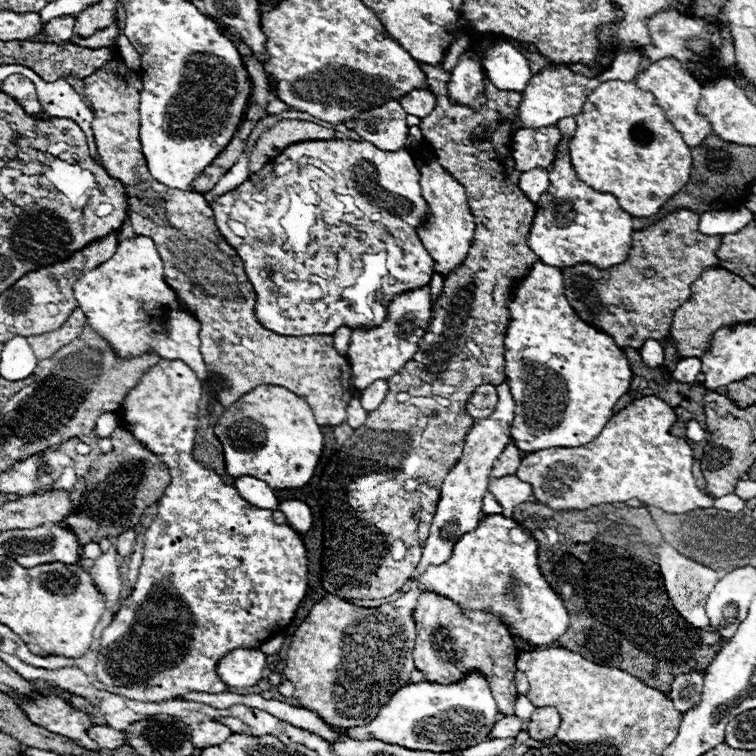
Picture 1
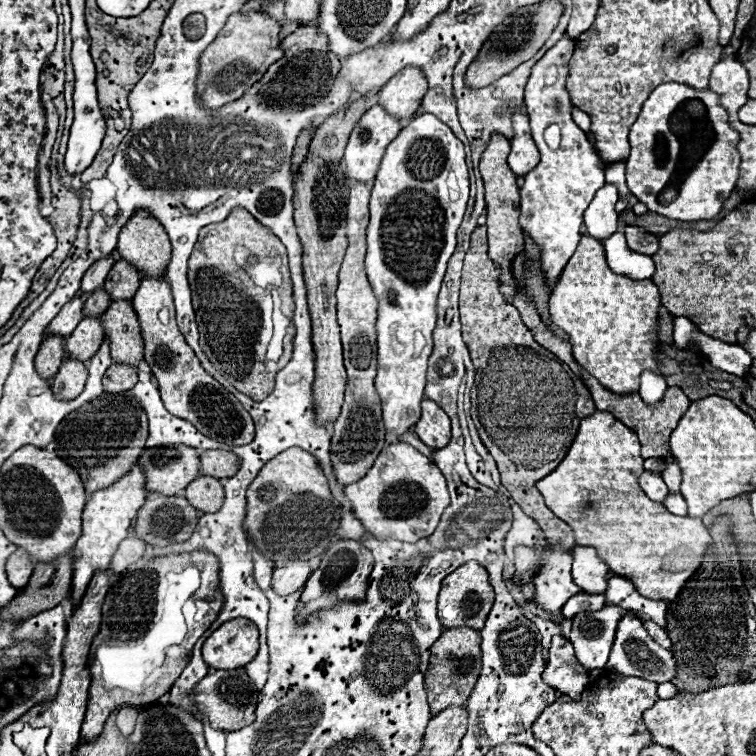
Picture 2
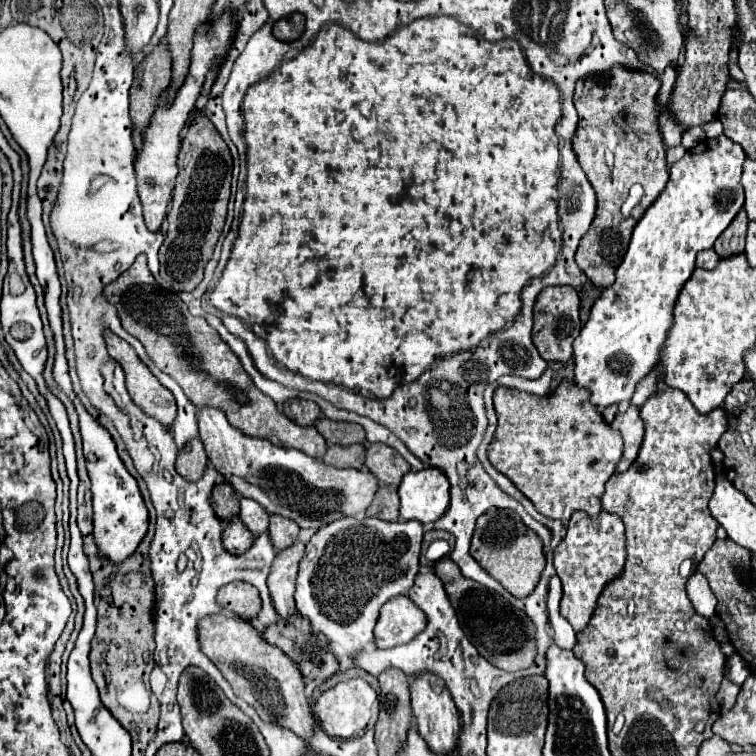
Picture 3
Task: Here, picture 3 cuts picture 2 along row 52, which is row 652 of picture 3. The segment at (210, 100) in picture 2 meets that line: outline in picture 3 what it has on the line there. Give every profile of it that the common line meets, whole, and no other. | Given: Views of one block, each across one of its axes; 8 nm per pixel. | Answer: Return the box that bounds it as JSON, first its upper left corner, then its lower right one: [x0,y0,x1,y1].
[198,614,314,742]

